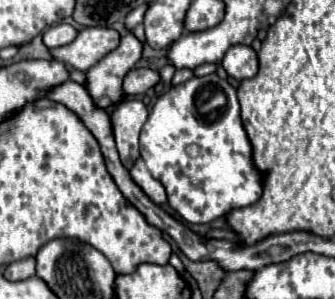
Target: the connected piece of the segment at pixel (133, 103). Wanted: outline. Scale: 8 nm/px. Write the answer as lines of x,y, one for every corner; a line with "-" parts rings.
126,98
116,106
112,112
112,124
114,124
114,140
120,154
122,164
130,170
136,162
138,154
138,134
148,120
148,110
142,100
138,98

